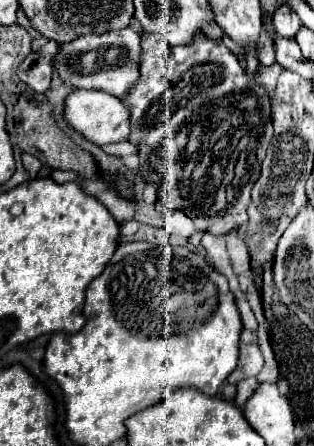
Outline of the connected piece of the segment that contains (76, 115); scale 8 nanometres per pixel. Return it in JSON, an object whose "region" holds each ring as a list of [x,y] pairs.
{"region":[[[75,89],[67,99],[65,99],[65,119],[67,123],[79,131],[85,139],[97,143],[97,145],[107,145],[107,143],[119,143],[127,141],[131,133],[129,125],[129,109],[125,103],[109,93],[103,91],[87,91],[87,89]]]}

